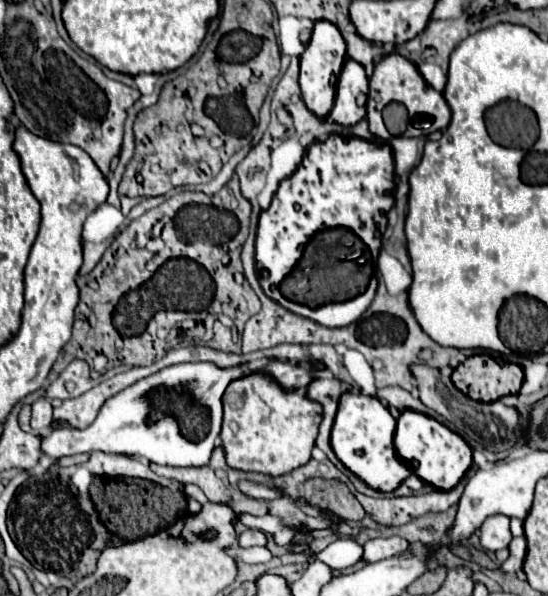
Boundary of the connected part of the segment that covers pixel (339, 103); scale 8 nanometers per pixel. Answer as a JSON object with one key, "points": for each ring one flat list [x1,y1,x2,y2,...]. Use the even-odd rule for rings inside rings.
{"points":[[347,59,337,81,335,89,335,105,329,113,329,117,339,125,355,125,365,117,365,107,357,107,355,99,357,95,367,95,369,81,365,75,365,69,353,61]]}

